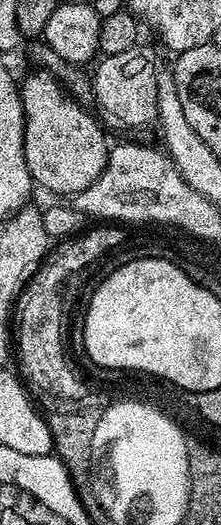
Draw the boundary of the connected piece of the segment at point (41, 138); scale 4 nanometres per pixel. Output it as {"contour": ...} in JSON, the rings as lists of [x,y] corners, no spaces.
{"contour":[[[42,73],[29,75],[19,86],[23,101],[25,160],[36,187],[44,186],[55,194],[74,196],[101,176],[107,166],[109,141],[103,135],[104,127],[97,120],[95,123],[94,118],[63,91],[66,89],[55,76]]]}

